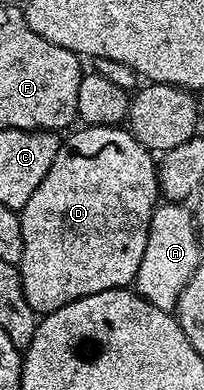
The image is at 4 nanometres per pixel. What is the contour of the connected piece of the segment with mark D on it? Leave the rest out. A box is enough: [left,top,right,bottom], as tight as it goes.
[18,125,160,317]

